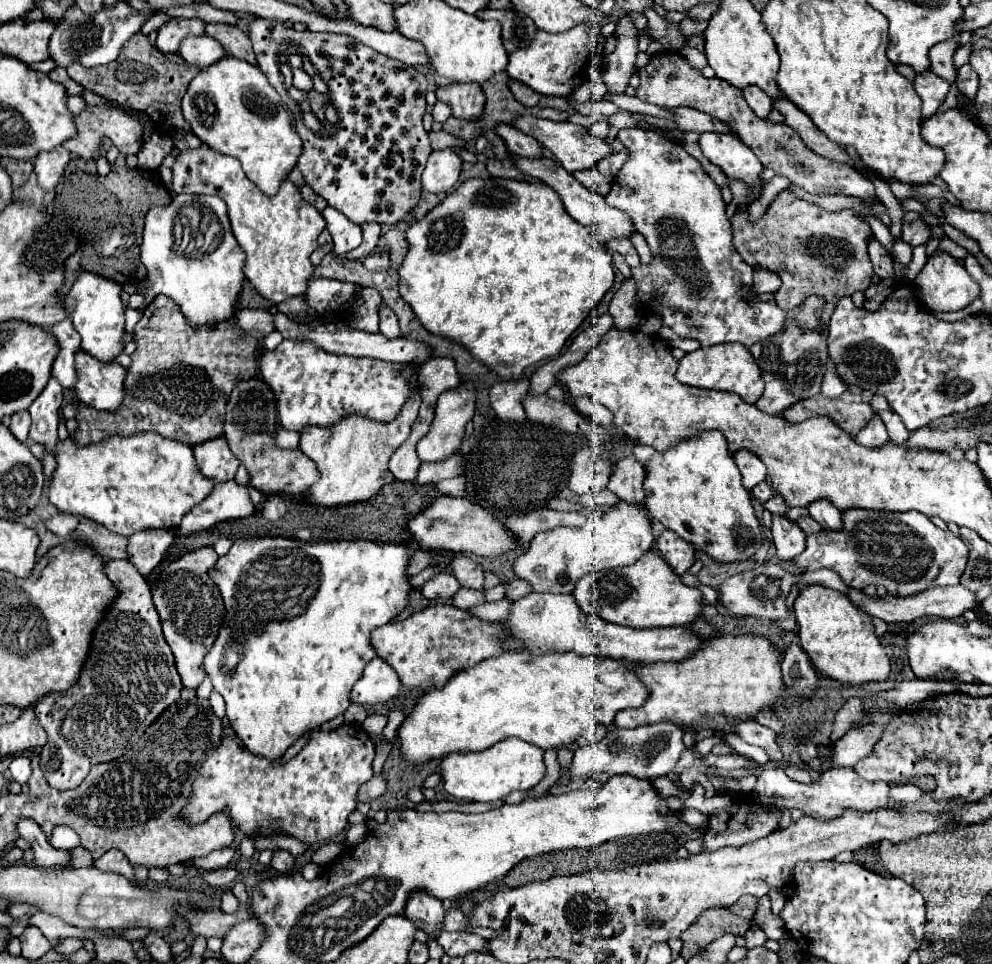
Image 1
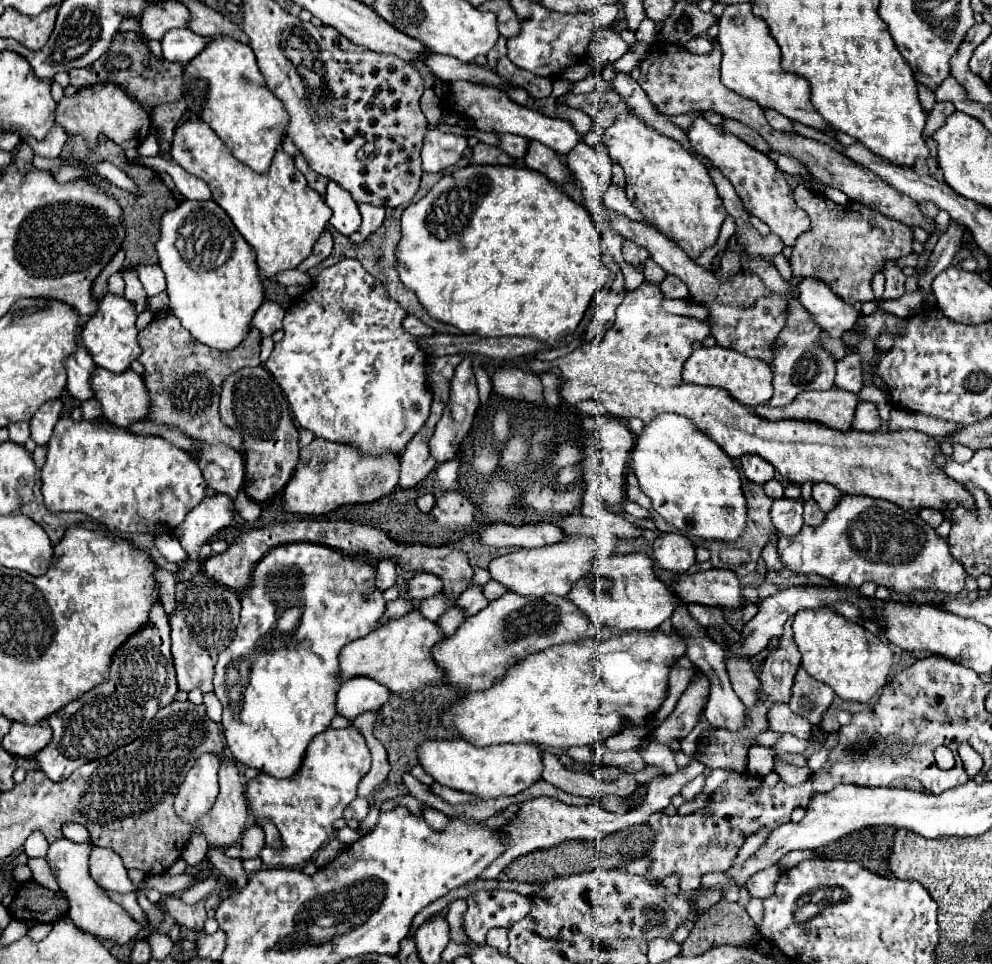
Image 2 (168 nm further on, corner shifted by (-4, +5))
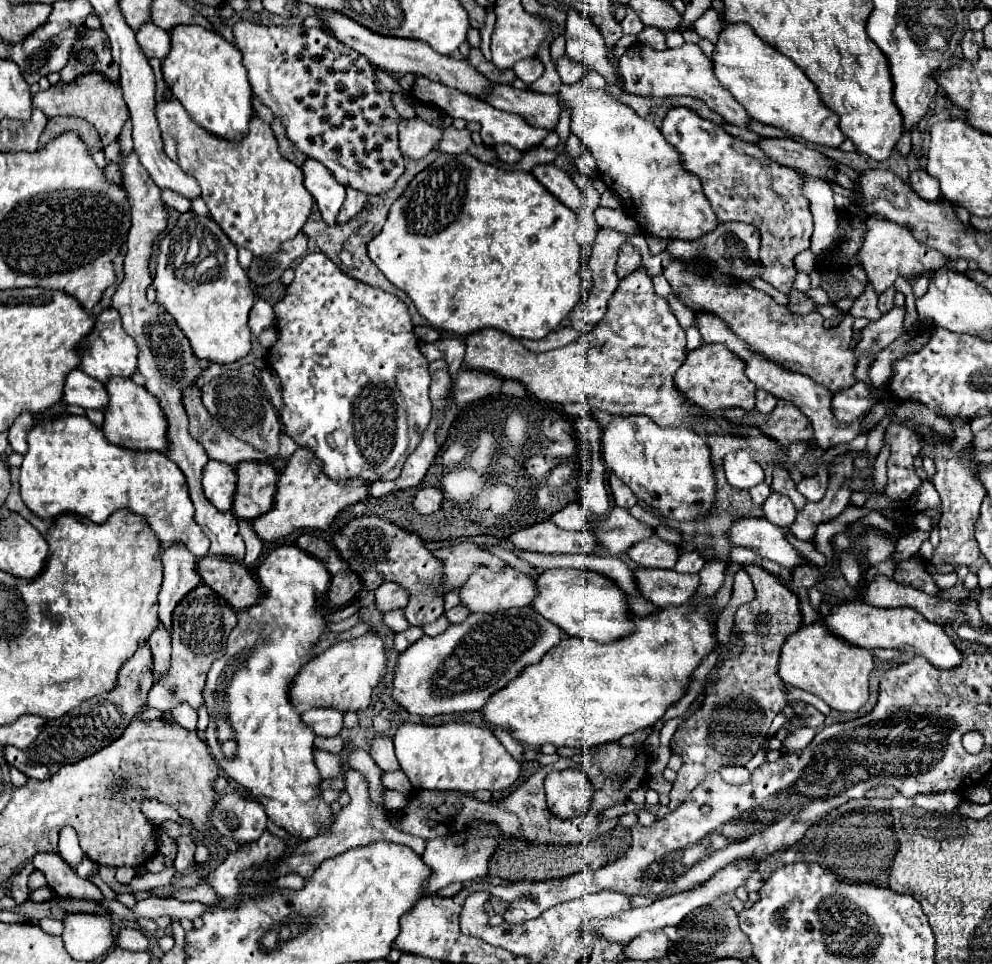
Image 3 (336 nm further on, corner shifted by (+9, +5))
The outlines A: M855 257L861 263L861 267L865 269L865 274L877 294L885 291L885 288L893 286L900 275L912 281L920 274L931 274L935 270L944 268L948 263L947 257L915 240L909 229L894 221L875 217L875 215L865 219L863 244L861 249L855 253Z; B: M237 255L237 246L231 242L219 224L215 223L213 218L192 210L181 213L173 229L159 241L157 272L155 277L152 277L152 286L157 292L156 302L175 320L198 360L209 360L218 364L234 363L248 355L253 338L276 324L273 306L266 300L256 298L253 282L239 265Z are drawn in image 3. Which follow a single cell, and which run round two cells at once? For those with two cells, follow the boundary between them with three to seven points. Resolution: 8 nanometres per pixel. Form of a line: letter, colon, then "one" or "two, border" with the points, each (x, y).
A: one
B: two, border (257, 299), (247, 316), (247, 326), (253, 337)

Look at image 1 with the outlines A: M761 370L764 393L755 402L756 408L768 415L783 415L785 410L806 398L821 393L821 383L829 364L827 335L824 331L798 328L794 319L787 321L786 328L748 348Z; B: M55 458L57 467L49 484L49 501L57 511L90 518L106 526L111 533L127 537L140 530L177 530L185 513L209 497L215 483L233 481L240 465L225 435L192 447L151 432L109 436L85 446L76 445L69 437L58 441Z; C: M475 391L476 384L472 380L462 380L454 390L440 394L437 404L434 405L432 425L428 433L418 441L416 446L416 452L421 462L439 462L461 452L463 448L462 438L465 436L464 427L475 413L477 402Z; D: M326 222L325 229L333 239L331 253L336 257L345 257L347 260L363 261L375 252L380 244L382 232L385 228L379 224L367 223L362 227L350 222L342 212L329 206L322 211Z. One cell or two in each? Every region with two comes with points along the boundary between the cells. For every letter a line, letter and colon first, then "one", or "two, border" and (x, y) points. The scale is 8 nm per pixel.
A: one
B: two, border (193, 447), (194, 460), (198, 468), (215, 482)
C: one
D: two, border (361, 227), (361, 242), (345, 256)

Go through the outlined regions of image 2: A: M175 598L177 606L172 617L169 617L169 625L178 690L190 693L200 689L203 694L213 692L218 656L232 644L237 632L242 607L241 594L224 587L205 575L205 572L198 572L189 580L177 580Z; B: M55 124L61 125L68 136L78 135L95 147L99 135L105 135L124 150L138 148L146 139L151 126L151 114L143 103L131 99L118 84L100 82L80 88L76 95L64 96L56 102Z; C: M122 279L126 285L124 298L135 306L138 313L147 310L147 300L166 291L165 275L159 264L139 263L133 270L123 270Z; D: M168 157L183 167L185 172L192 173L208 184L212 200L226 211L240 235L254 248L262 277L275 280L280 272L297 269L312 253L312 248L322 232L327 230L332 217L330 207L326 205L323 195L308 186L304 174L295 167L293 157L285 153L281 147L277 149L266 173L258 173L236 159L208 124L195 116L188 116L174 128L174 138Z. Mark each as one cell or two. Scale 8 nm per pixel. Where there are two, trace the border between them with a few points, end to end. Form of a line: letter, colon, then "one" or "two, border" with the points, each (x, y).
A: one
B: one
C: two, border (133, 270), (137, 273), (141, 285), (150, 297)
D: one

